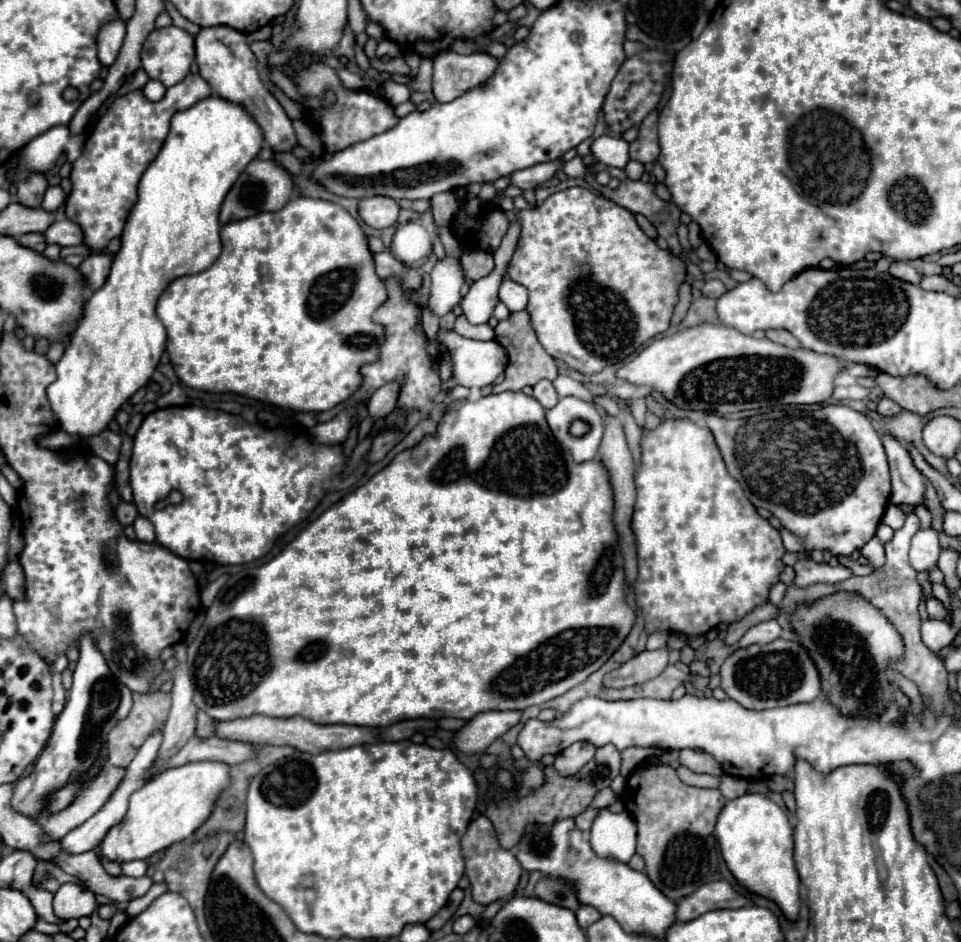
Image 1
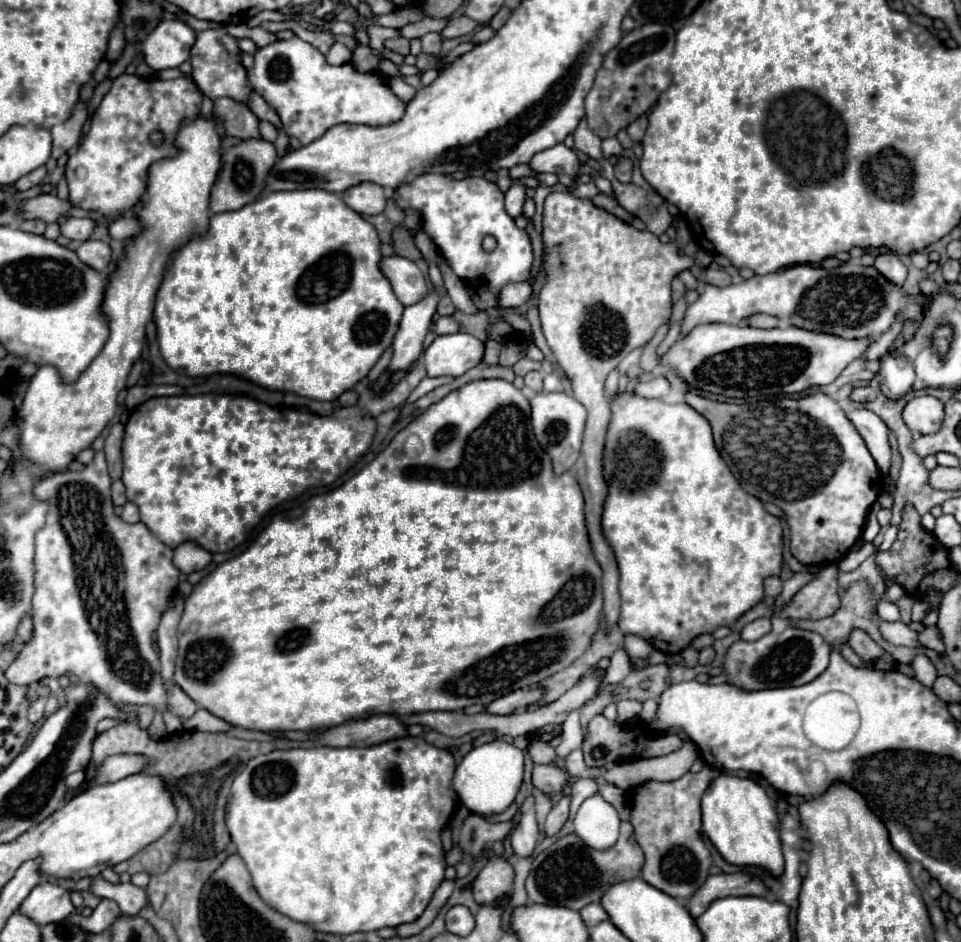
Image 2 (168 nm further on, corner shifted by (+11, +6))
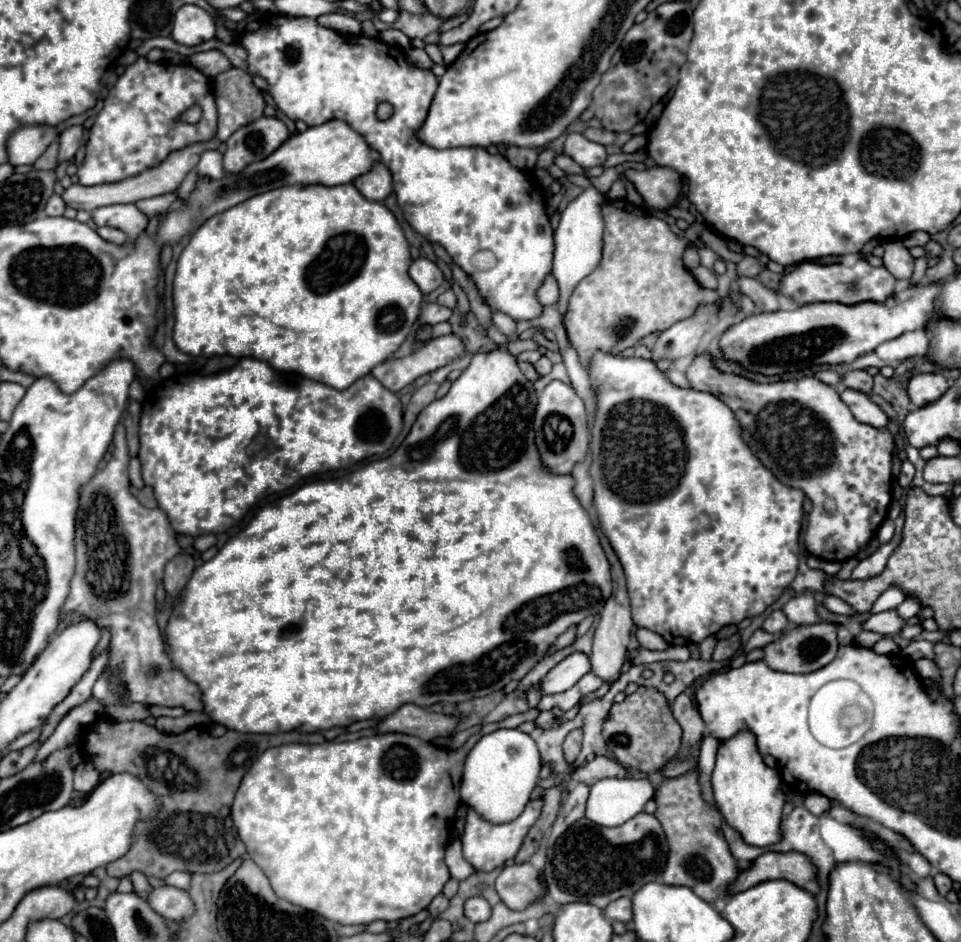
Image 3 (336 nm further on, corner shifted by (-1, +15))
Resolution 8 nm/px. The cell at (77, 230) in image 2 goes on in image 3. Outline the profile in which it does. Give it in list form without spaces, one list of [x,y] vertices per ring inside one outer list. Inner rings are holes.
[[[118,204],[94,210],[94,222],[96,226],[112,226],[126,232],[130,238],[136,238],[146,230],[148,216],[134,204]]]

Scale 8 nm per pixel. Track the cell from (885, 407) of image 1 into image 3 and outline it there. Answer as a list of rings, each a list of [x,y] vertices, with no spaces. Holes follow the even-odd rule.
[[[850,370],[846,374],[842,374],[842,384],[846,388],[852,388],[852,390],[860,390],[864,394],[868,394],[872,390],[872,376],[866,372],[866,370]]]

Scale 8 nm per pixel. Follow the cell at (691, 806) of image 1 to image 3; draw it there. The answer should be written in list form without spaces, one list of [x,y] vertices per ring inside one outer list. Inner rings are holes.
[[[692,770],[684,776],[666,780],[656,796],[654,796],[658,810],[656,818],[660,820],[670,854],[668,854],[668,864],[662,874],[664,884],[674,884],[674,886],[688,886],[694,890],[702,900],[714,904],[720,898],[728,896],[728,884],[732,884],[738,876],[738,864],[734,856],[730,854],[728,842],[722,836],[722,816],[718,808],[706,804],[700,794],[700,784],[698,784],[698,772]]]

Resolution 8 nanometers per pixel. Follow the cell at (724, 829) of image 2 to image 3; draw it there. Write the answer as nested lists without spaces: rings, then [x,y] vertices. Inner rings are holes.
[[[740,730],[736,736],[720,742],[716,768],[712,774],[712,788],[718,810],[748,844],[768,846],[780,840],[780,820],[786,798],[780,790],[778,772],[764,764],[756,746],[756,736],[750,730]]]

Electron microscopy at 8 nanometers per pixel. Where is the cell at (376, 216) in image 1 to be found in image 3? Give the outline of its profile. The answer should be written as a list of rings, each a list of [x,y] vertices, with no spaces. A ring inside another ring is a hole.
[[[376,160],[366,174],[354,180],[354,186],[360,190],[364,198],[382,202],[392,192],[392,174],[380,160]]]

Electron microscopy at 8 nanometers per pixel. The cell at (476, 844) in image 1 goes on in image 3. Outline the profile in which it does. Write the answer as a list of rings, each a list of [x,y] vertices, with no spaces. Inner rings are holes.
[[[508,864],[496,878],[496,892],[512,910],[524,910],[544,896],[540,872],[530,864]]]

